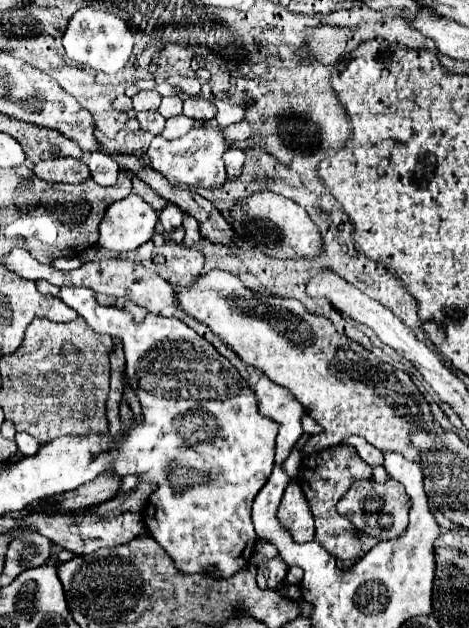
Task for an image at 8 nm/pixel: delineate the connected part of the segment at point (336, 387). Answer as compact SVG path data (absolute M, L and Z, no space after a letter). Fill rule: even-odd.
M211 270L203 274L195 286L175 288L175 292L185 314L207 324L211 332L217 334L245 364L259 368L275 384L289 388L305 406L307 414L325 428L325 434L311 436L301 456L315 454L317 450L333 444L341 444L345 438L357 434L383 452L397 452L411 462L421 462L421 450L411 444L409 436L413 432L431 432L435 428L435 420L425 396L419 392L407 372L381 362L365 346L347 338L345 334L339 334L329 320L307 312L299 300L273 298L251 292L237 276L225 270Z

